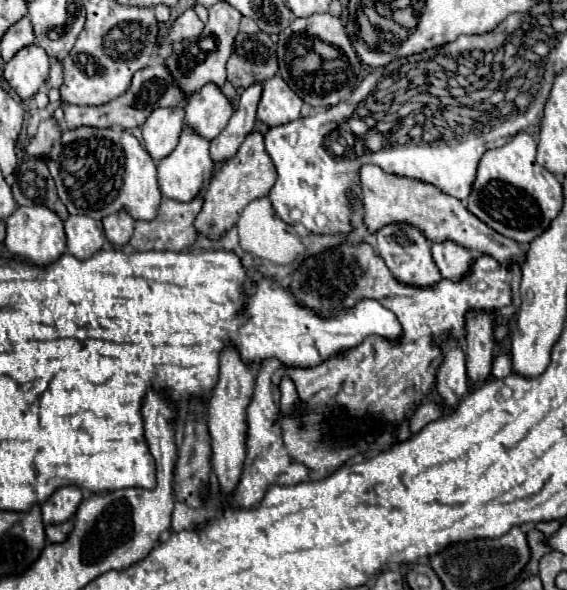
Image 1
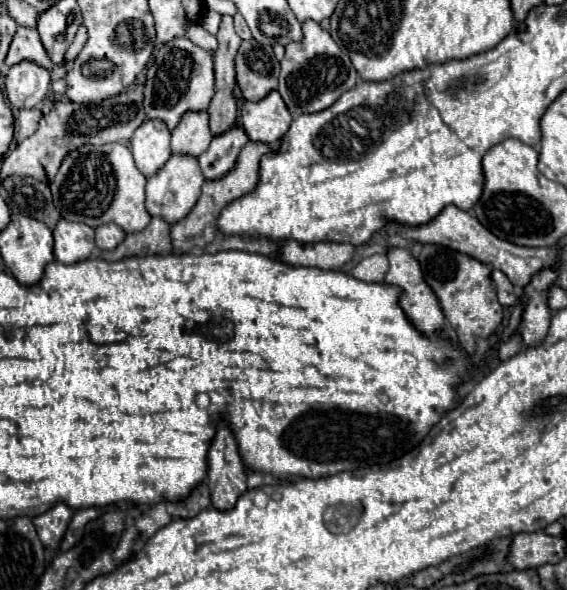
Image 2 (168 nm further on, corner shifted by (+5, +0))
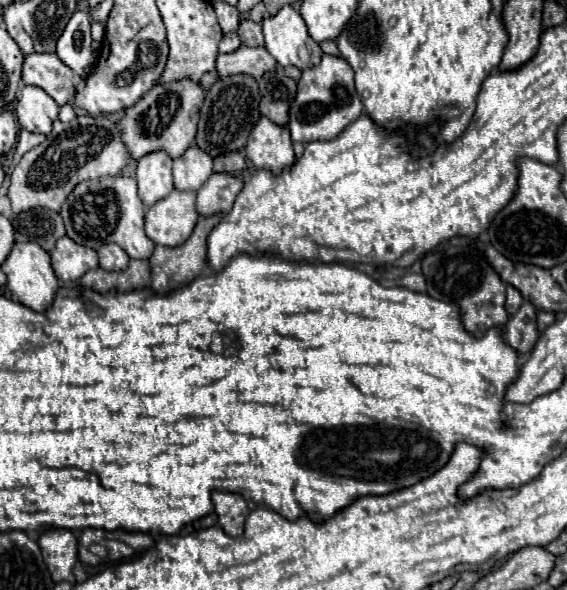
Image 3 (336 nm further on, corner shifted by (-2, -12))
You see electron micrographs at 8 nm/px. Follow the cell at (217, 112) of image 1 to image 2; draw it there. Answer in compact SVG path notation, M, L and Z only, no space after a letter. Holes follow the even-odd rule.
M205 110L185 112L171 132L171 150L199 156L211 140L213 134L209 130L209 114Z

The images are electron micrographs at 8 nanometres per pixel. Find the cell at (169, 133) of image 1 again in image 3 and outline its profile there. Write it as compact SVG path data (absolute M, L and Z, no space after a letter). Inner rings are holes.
M152 152L138 160L136 168L138 196L146 208L166 198L172 186L172 158L164 152Z

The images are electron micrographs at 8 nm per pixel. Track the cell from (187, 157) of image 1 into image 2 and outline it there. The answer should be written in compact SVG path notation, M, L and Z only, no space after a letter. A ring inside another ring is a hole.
M171 154L171 158L165 162L165 166L147 180L147 186L145 186L147 212L151 216L163 216L171 224L183 220L189 214L189 210L197 204L203 182L205 182L205 178L203 178L203 172L201 172L195 156Z

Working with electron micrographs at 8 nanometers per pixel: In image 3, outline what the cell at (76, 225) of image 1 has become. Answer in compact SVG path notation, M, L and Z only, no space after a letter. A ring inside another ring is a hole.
M68 236L60 238L56 242L56 248L50 254L52 258L52 270L56 272L56 278L64 284L76 282L80 276L84 276L88 270L98 268L98 254L96 250L88 246L80 246Z

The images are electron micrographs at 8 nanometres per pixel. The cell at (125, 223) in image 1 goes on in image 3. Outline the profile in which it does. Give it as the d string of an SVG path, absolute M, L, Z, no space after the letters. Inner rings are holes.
M104 244L104 248L98 250L98 258L100 258L100 268L104 268L108 272L126 270L126 266L130 262L128 254L118 244Z

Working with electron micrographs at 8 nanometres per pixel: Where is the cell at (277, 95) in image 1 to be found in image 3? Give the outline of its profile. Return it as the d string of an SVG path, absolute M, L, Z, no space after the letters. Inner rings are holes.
M262 116L248 136L246 158L258 170L280 174L294 162L294 150L288 128L272 124L272 120Z

